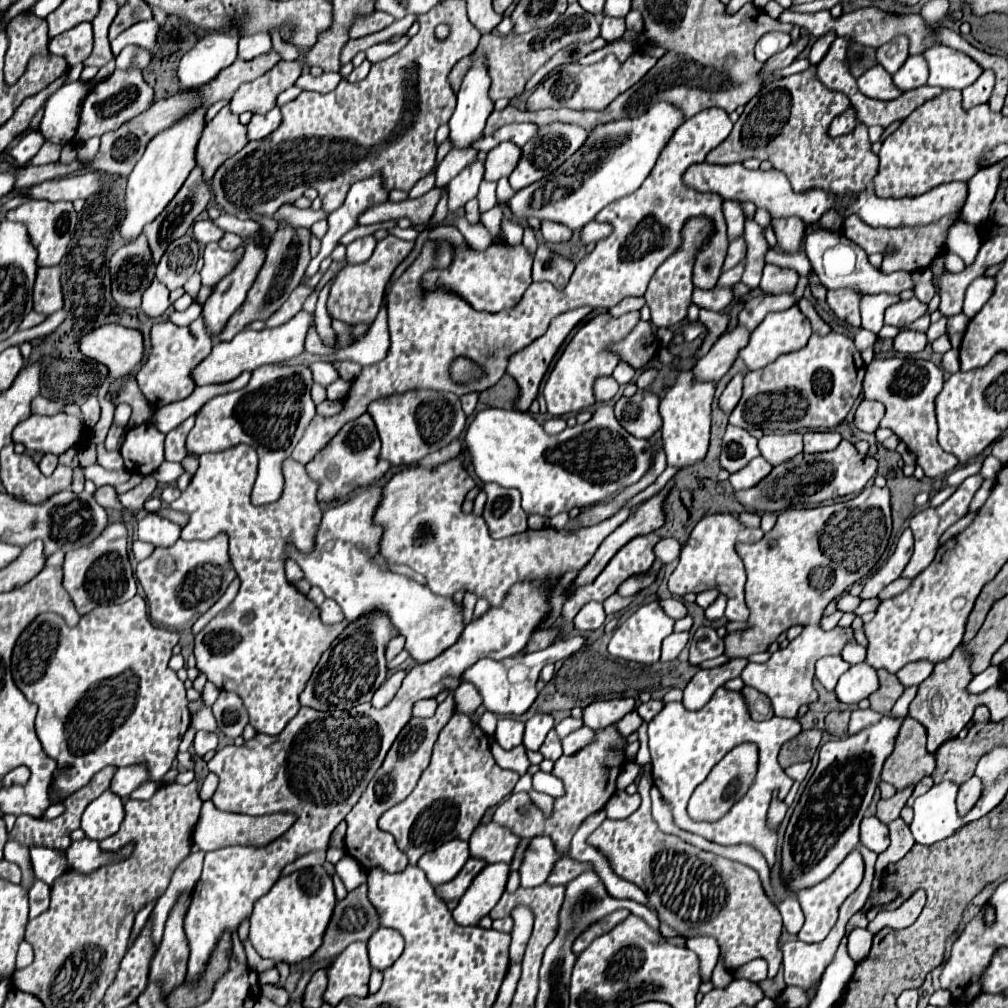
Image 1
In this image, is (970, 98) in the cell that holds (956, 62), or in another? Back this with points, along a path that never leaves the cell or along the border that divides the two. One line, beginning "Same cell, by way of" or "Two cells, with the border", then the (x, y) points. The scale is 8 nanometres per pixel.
Two cells, with the border (961, 91), (964, 90), (964, 88), (970, 86), (970, 84), (973, 84), (980, 77), (980, 74), (982, 74), (983, 69)

